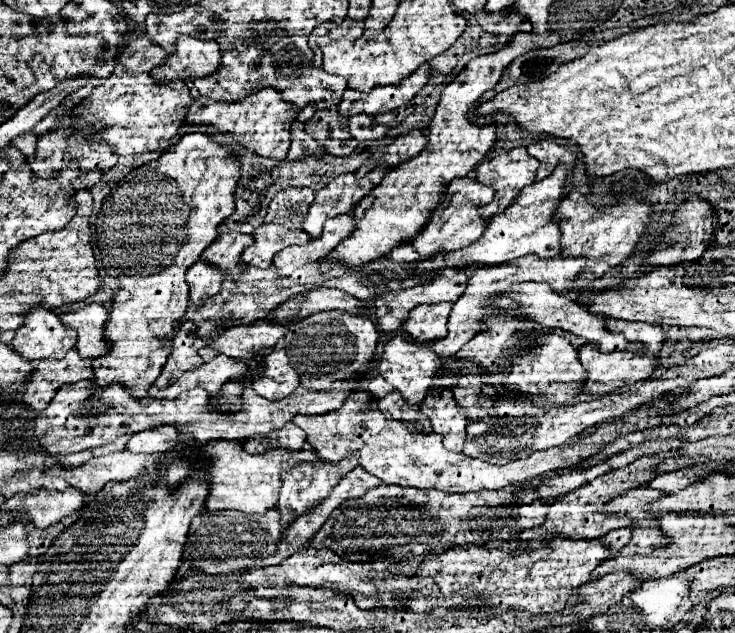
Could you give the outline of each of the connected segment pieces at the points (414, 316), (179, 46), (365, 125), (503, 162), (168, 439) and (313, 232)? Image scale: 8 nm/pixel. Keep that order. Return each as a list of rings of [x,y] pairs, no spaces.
[[[430,304],[420,306],[410,312],[410,318],[402,324],[402,328],[416,340],[416,342],[430,342],[436,338],[442,338],[448,330],[448,316],[454,304]]]
[[[180,36],[174,44],[176,52],[168,54],[168,60],[152,68],[154,80],[186,80],[200,78],[216,72],[220,64],[220,48],[214,40],[196,40]]]
[[[368,114],[350,116],[350,134],[356,140],[378,140],[378,138],[384,138],[386,132],[388,128],[376,124],[376,120]]]
[[[516,146],[492,160],[484,160],[476,168],[476,180],[480,184],[492,186],[496,190],[496,196],[484,210],[480,208],[480,214],[484,218],[490,218],[498,210],[508,208],[518,192],[536,180],[538,166],[538,160],[528,156],[524,146]]]
[[[156,426],[138,434],[132,434],[126,448],[130,452],[170,452],[176,446],[178,432],[172,426]]]
[[[378,166],[360,180],[356,180],[356,176],[352,172],[336,176],[330,184],[326,184],[320,192],[316,192],[316,198],[310,204],[308,214],[304,216],[302,228],[312,238],[318,238],[322,234],[322,226],[328,218],[346,214],[354,204],[358,204],[366,196],[366,190],[370,190],[370,186],[382,182],[384,174],[386,174],[386,168]]]

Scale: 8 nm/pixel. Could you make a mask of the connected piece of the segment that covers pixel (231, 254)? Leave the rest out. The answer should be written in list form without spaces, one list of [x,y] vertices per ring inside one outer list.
[[[226,232],[218,236],[218,242],[212,242],[204,252],[202,260],[212,262],[224,270],[238,268],[242,252],[252,246],[252,236],[250,234],[240,234],[240,232]]]

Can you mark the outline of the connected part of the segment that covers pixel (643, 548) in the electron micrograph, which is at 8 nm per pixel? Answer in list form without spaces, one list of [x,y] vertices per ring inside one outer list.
[[[632,528],[630,542],[622,548],[622,554],[650,554],[658,546],[666,546],[670,540],[660,534],[658,528]]]

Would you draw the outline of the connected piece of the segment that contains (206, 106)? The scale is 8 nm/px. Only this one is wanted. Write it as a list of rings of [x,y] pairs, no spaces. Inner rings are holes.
[[[264,88],[250,92],[244,100],[232,102],[232,104],[220,104],[214,100],[208,100],[200,96],[194,100],[186,112],[186,122],[190,124],[216,124],[220,126],[220,132],[228,132],[234,136],[234,142],[244,144],[254,154],[284,160],[288,146],[290,146],[290,126],[298,116],[298,108],[294,104],[288,104],[282,100],[280,92],[274,88]]]

